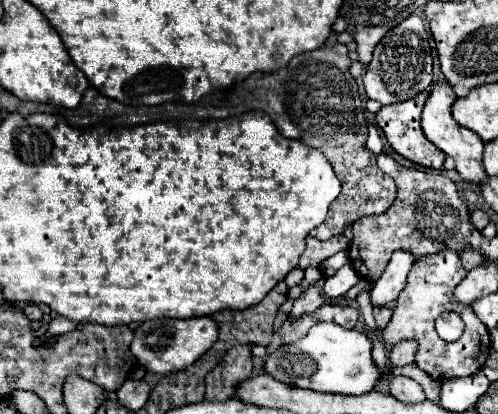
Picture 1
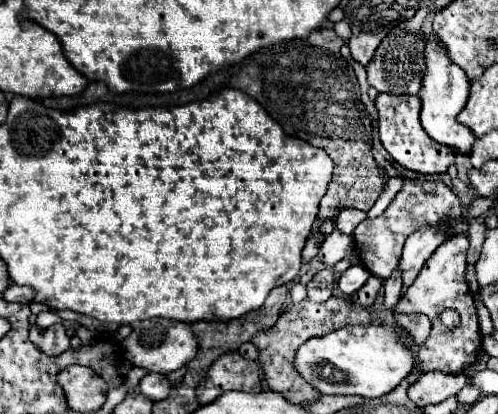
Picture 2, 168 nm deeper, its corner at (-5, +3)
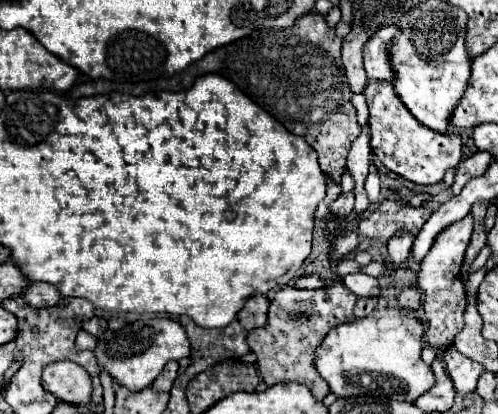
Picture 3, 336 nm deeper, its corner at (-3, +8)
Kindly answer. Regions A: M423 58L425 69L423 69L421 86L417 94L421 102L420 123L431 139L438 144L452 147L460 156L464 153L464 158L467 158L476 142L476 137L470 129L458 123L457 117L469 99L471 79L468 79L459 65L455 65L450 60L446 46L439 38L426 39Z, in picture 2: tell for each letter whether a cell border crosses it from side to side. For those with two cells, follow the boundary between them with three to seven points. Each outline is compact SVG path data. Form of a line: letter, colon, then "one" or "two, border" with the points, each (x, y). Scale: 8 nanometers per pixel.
A: one

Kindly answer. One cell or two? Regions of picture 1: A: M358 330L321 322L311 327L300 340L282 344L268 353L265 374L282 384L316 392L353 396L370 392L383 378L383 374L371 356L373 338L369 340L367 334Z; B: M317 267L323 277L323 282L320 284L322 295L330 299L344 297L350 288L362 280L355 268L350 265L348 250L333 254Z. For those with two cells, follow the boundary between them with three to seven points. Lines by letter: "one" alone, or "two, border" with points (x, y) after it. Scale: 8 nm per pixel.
A: one
B: two, border (349, 264), (343, 265), (331, 275), (323, 278)

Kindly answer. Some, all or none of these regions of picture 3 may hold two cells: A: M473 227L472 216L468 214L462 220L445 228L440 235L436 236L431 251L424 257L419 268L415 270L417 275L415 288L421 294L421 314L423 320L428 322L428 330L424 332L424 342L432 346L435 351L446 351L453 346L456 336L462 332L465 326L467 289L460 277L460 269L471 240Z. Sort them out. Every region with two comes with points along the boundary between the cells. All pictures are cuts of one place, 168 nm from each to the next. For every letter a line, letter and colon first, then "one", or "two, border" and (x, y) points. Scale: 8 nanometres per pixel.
A: one

